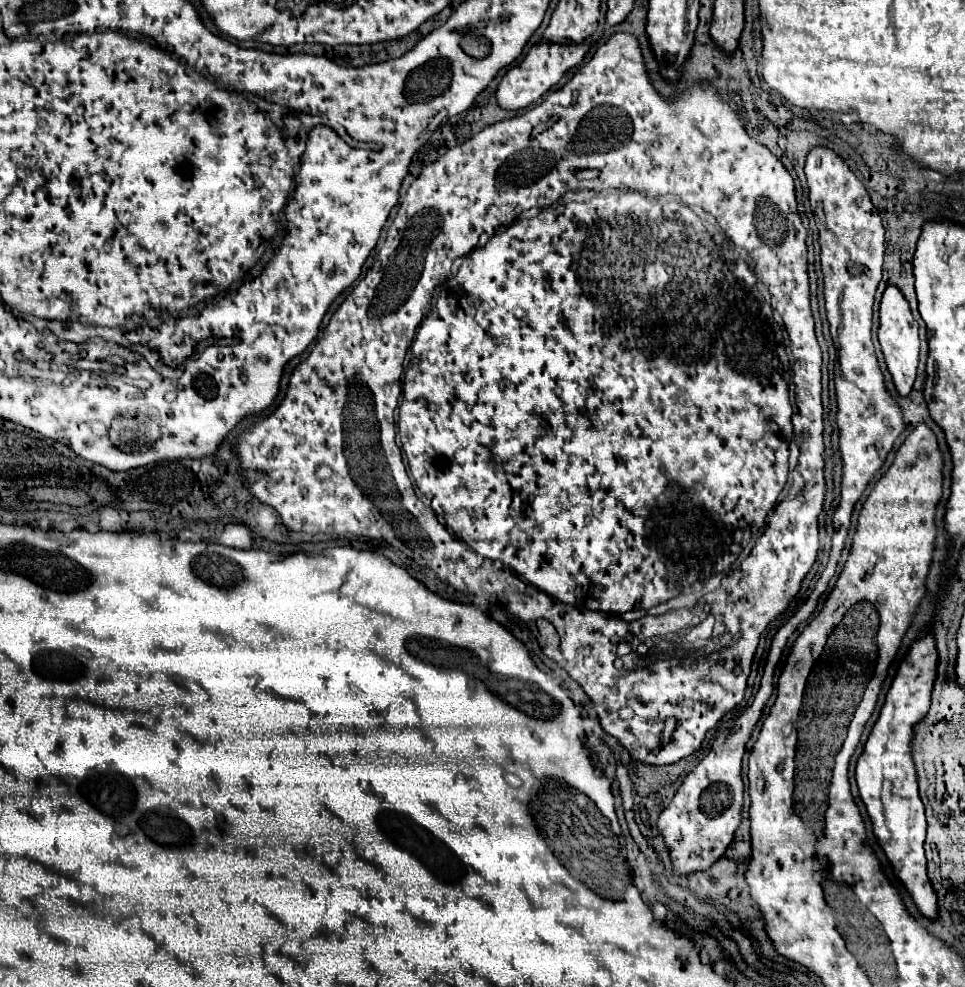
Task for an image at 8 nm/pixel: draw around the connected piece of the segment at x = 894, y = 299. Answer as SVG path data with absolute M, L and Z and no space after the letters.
M887 286L881 298L881 310L879 310L881 326L879 326L879 342L885 354L885 362L889 372L893 374L895 386L901 396L907 396L915 382L915 372L919 364L919 334L917 334L917 322L909 310L909 302L901 294L897 286Z

